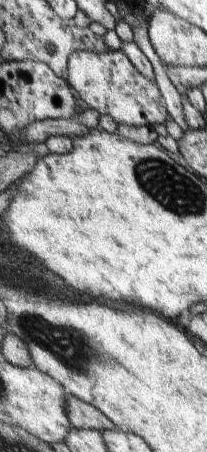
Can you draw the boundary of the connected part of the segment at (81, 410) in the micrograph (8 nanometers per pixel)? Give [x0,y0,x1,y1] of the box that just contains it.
[67,396,119,431]

